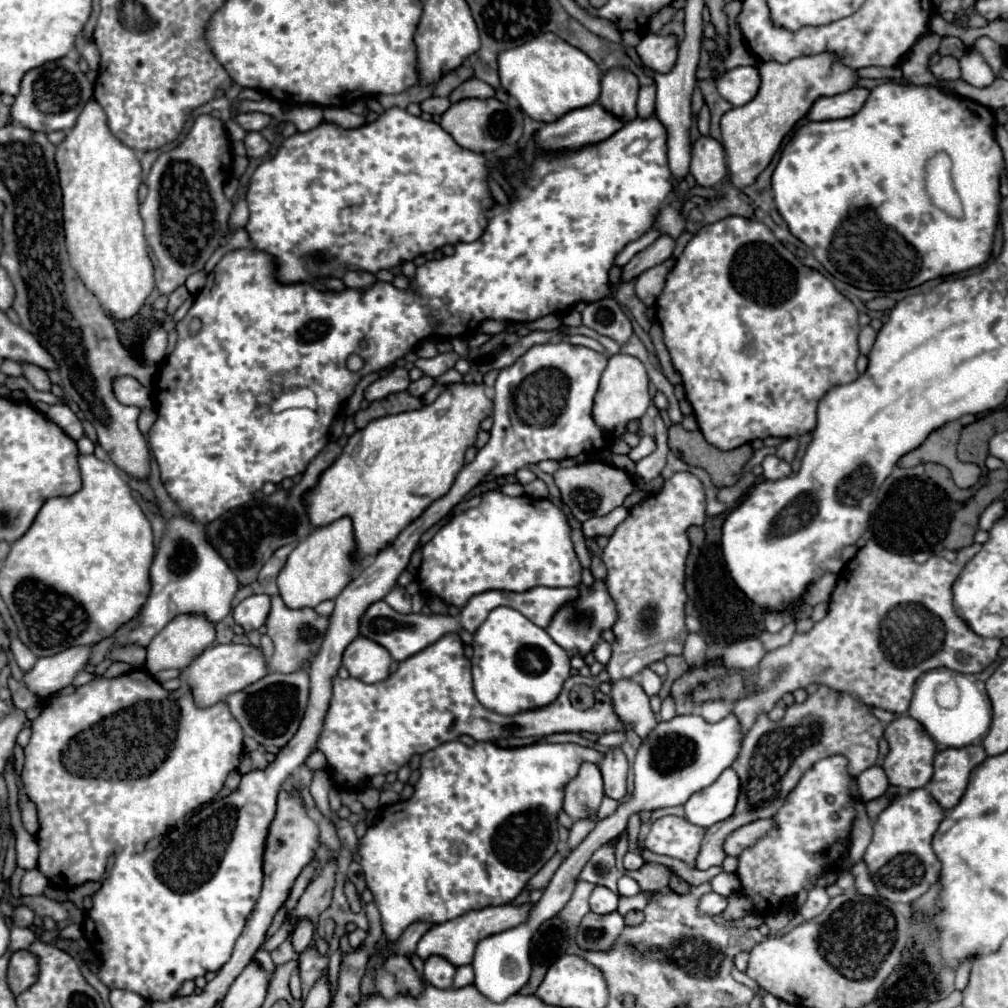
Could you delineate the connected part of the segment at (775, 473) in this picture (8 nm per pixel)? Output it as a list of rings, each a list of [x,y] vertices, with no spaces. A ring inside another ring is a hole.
[[[768,455],[762,463],[762,469],[764,469],[764,477],[768,481],[778,481],[778,479],[788,477],[792,473],[792,467],[786,461],[778,459],[776,455]]]

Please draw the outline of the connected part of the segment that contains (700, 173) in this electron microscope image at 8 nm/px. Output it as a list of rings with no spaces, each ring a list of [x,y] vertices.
[[[698,137],[692,147],[690,173],[696,177],[698,185],[714,187],[726,177],[726,159],[722,145],[708,137]]]

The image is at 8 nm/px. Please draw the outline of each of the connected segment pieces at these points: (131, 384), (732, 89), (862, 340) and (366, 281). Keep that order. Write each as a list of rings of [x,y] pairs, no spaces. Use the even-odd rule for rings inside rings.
[[[120,377],[114,381],[114,393],[120,403],[134,405],[134,407],[152,407],[152,391],[146,389],[142,383],[138,383],[134,377]]]
[[[734,67],[726,71],[716,81],[718,93],[732,105],[744,105],[754,99],[760,87],[760,77],[756,67]]]
[[[870,325],[862,327],[860,337],[858,337],[858,345],[860,345],[860,353],[862,353],[862,355],[868,355],[868,351],[870,351],[872,345],[874,345],[874,329],[872,329]]]
[[[346,271],[342,281],[344,281],[346,287],[366,289],[366,287],[370,287],[376,281],[376,277],[372,273],[366,273],[366,271]]]

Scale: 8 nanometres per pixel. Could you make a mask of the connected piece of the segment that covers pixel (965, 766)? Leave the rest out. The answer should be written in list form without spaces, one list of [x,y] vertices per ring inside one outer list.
[[[980,743],[966,749],[942,749],[934,759],[934,777],[926,785],[942,809],[952,809],[966,791],[970,771],[986,759]]]

